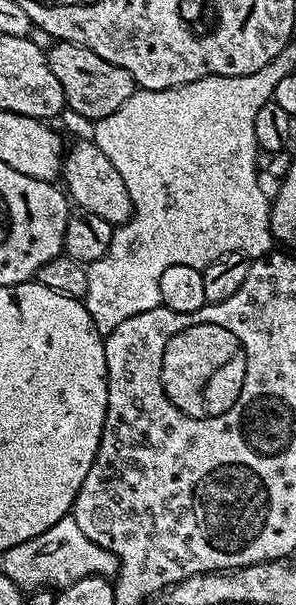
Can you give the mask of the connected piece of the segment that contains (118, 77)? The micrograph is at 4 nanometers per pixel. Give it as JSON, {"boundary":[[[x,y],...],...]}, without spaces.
{"boundary":[[[55,41],[52,49],[46,50],[49,71],[57,75],[57,83],[61,83],[61,91],[65,91],[66,108],[72,109],[88,123],[105,119],[105,115],[113,115],[125,99],[137,92],[133,75],[125,71],[125,67],[117,67],[117,63],[109,63],[109,59],[101,59],[101,55],[93,55],[85,47],[68,41]]]}

